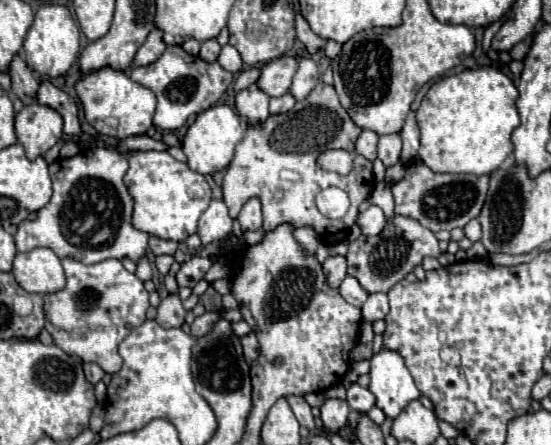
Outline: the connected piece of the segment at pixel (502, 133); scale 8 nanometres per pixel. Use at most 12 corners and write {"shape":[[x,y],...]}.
{"shape":[[494,68],[434,82],[416,120],[432,172],[512,154],[518,90]]}

